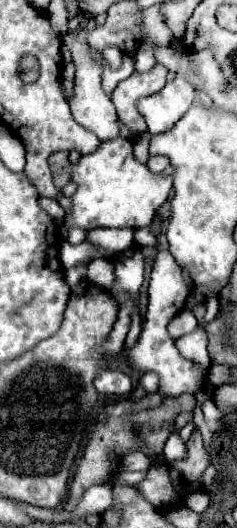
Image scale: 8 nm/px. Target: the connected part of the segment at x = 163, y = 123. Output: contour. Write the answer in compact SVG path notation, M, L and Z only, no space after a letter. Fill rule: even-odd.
M177 76L161 92L141 98L137 106L149 126L149 132L161 134L165 130L171 130L171 126L179 118L183 118L185 110L189 110L193 102L195 102L193 86L183 76Z

